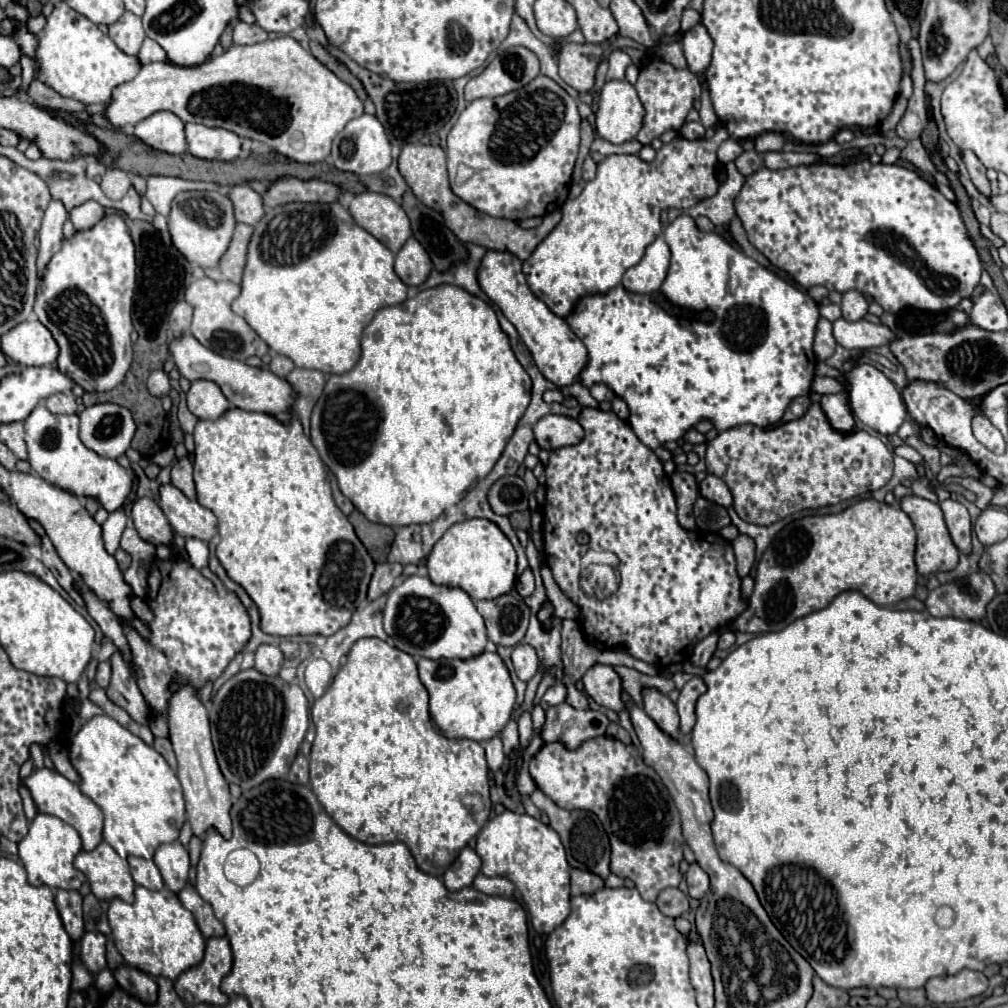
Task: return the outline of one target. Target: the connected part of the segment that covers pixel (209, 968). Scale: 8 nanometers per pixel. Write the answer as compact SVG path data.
M225 936L209 938L205 958L199 966L185 970L175 980L175 990L187 1006L193 1004L227 1004L229 998L219 990L221 980L231 972L233 954Z

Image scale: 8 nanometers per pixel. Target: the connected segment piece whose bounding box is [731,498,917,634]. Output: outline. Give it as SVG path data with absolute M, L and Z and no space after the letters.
M873 498L859 500L839 514L805 516L805 518L793 520L793 524L785 526L775 536L771 546L761 556L757 564L753 596L749 598L745 612L733 620L731 630L751 632L751 634L783 630L799 616L803 618L819 608L825 608L839 592L845 592L845 590L857 590L879 606L897 604L915 594L917 568L915 568L913 556L915 556L915 528L909 516L901 508L889 506L885 502L881 504Z

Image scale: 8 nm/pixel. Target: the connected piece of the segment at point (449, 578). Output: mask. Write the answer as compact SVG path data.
M471 518L453 524L435 544L427 558L429 578L437 586L461 588L471 600L493 600L507 594L515 586L517 556L503 532L491 520Z

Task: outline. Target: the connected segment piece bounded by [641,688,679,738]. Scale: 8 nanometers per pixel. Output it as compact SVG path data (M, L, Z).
M643 688L643 708L645 712L655 720L655 724L677 738L679 734L679 714L675 712L675 704L669 700L667 694L655 690L655 688Z

